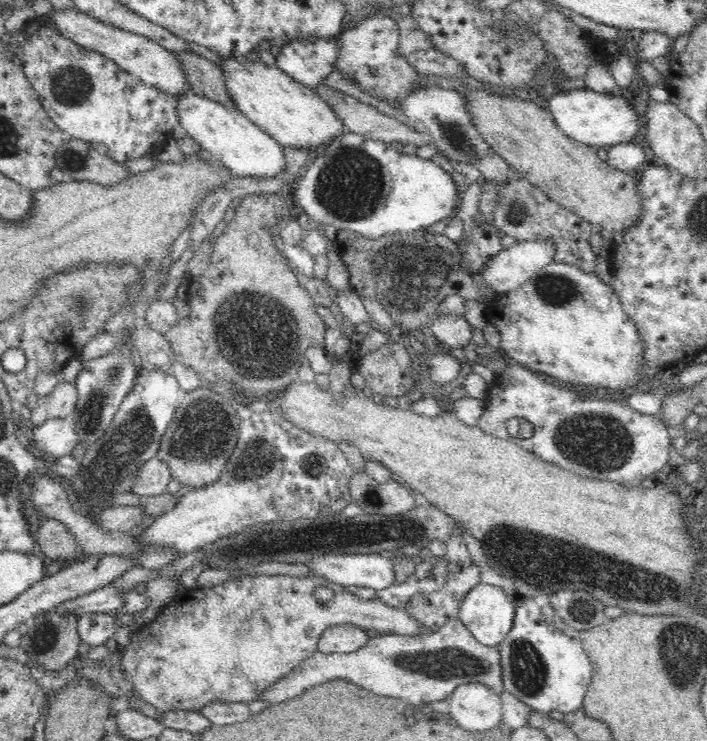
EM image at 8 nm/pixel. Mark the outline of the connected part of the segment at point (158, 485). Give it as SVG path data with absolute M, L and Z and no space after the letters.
M159 458L148 460L138 472L132 493L143 499L162 495L171 479L171 469L166 462Z

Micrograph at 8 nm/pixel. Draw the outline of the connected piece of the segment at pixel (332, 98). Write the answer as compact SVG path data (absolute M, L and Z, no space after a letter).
M323 85L318 89L314 89L320 97L324 99L330 105L337 117L343 121L345 130L350 131L356 134L362 134L368 138L373 138L377 141L382 141L389 144L403 143L405 144L414 144L414 146L419 147L424 144L431 144L432 137L428 132L418 132L412 126L408 125L394 119L394 117L387 116L382 114L376 108L368 105L360 100L356 100L352 96L348 96L340 91L335 91L330 87Z

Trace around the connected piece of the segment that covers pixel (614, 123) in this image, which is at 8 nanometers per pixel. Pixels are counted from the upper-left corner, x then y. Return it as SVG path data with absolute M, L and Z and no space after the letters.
M584 88L555 91L546 102L545 109L566 136L597 149L601 146L609 148L620 143L630 143L634 139L639 126L638 115L631 103L632 98L627 93L615 97Z

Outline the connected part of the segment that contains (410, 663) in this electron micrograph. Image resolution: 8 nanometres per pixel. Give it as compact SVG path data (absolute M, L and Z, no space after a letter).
M450 618L440 630L430 634L416 634L406 636L402 634L379 633L371 634L367 643L357 651L348 654L322 654L316 651L312 656L302 661L290 674L273 684L258 698L267 700L270 704L284 702L288 698L300 696L304 690L314 685L321 685L334 679L346 679L366 690L402 699L410 708L416 706L416 710L423 704L430 706L434 701L450 698L450 695L462 683L481 682L494 692L500 694L505 690L501 669L500 649L497 646L486 646L478 642L474 635L464 626L459 619Z

